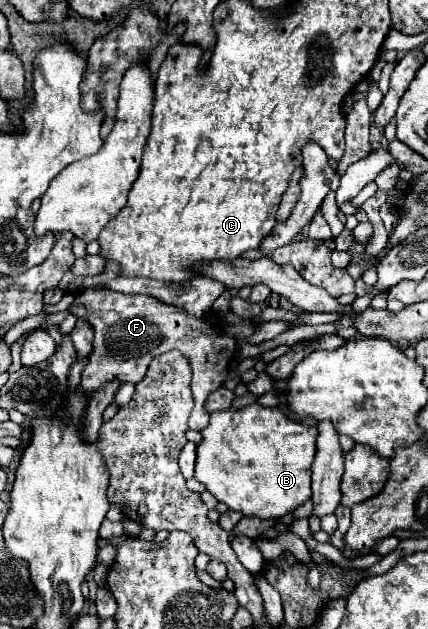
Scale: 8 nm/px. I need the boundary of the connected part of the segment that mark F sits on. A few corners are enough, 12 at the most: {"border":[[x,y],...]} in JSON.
{"border":[[107,288],[69,310],[95,328],[91,396],[113,378],[137,384],[161,352],[193,368],[189,428],[225,384],[237,340],[183,308]]}

